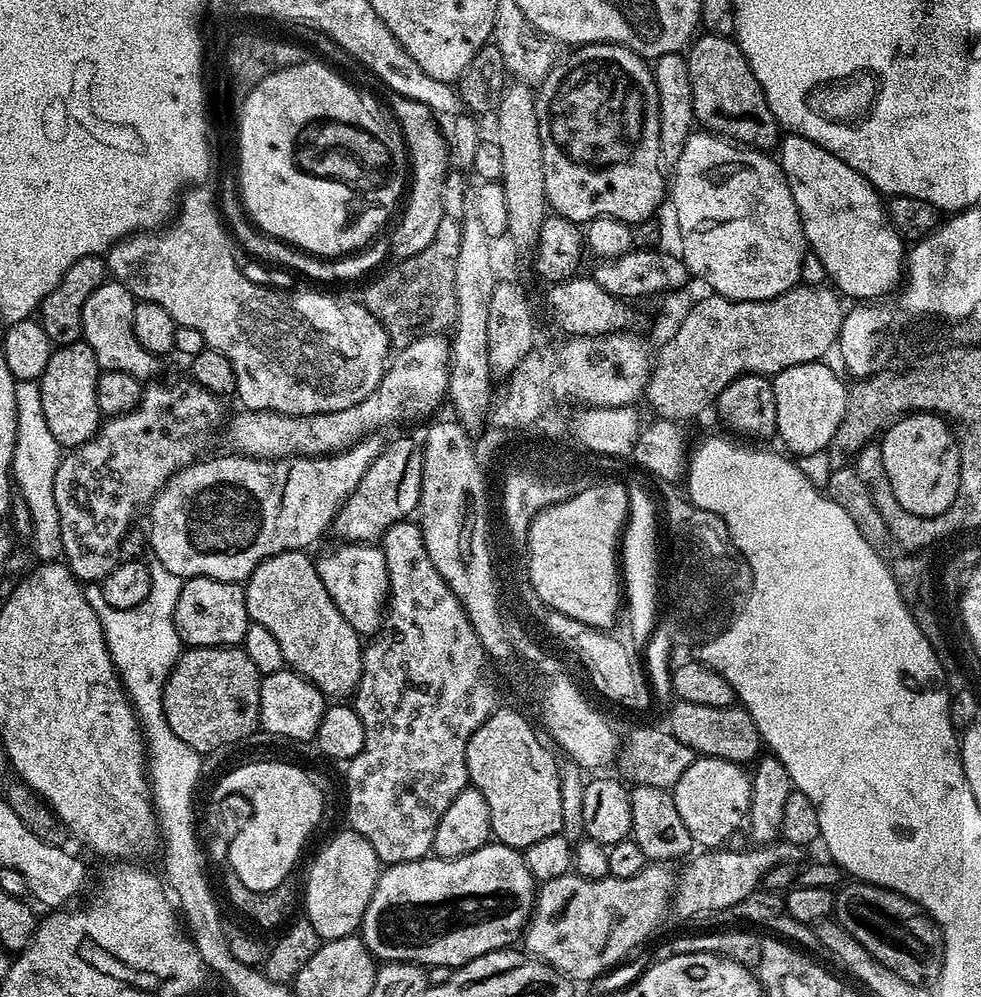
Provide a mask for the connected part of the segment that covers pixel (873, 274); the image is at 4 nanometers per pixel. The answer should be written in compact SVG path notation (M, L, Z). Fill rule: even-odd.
M785 135L779 141L779 152L778 163L790 186L790 194L794 194L794 206L798 206L800 211L807 247L818 258L822 258L822 266L826 266L828 280L834 285L837 293L845 297L853 296L856 302L872 302L875 301L875 296L884 296L896 283L899 285L906 268L906 244L888 220L886 204L881 193L868 183L865 176L846 166L842 158L810 142L810 138Z

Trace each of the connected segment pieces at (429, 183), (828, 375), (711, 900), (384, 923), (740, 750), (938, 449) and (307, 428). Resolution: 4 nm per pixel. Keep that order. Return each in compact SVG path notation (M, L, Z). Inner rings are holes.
M405 96L399 97L400 132L402 143L410 161L410 191L406 196L406 212L400 212L402 221L440 221L445 216L444 186L450 175L450 144L446 132L436 125L437 113L430 111L422 102L414 102Z
M828 362L799 364L771 377L774 390L774 402L778 410L776 436L789 453L797 452L800 456L812 456L815 452L823 453L838 422L846 414L849 385L840 381L840 376L828 365ZM792 451L792 452L791 452Z
M780 842L780 843L772 844L769 846L752 846L752 847L749 847L749 849L750 849L749 852L728 852L729 850L704 850L699 853L701 856L693 855L691 857L691 860L692 859L693 860L689 864L688 869L685 870L684 877L682 877L681 880L679 877L678 887L675 889L675 892L674 892L674 912L677 912L677 914L680 915L681 918L684 920L692 920L695 918L695 916L708 916L711 914L711 912L724 912L727 910L727 908L728 908L728 911L735 909L737 904L741 904L742 901L744 901L744 899L747 898L749 894L751 894L751 892L757 891L757 889L759 889L761 885L763 885L764 876L767 874L768 871L771 870L772 867L774 867L774 865L781 862L803 861L804 859L802 858L804 856L804 852L806 852L805 845L789 844L787 842Z
M489 842L483 844L478 850L474 850L465 856L459 856L453 860L443 858L425 858L414 862L402 862L401 864L387 865L381 871L378 882L374 886L374 894L366 906L366 914L363 922L360 923L358 932L362 937L372 955L380 962L391 962L393 960L411 960L413 964L421 966L446 966L453 970L461 968L463 964L470 963L474 958L482 954L490 954L507 949L509 946L523 937L529 920L532 918L532 909L536 903L536 893L538 891L538 881L530 874L526 866L523 855L517 849L506 846L499 842Z
M676 700L666 713L667 731L678 738L678 742L686 742L686 746L690 746L690 750L697 756L722 758L726 762L748 766L761 755L760 731L758 726L754 726L754 718L750 718L750 714L742 706L698 706L698 702Z
M930 412L901 416L884 429L878 445L890 490L901 507L912 515L926 517L941 515L951 506L960 484L959 446L945 417Z
M438 335L418 338L410 346L399 349L399 351L395 353L394 359L387 365L384 377L380 379L380 385L377 386L377 388L375 388L375 390L366 398L362 398L362 402L358 402L354 406L346 406L346 410L315 412L313 416L287 416L286 414L278 414L277 412L253 412L251 410L240 410L240 413L238 413L228 424L228 440L232 443L231 451L242 456L253 456L256 460L285 460L287 456L330 456L333 452L345 452L348 448L352 448L358 440L376 434L376 431L378 431L379 428L388 428L391 424L402 423L403 420L420 420L423 416L430 415L440 403L445 403L448 395L449 345L449 341L445 339L443 335Z

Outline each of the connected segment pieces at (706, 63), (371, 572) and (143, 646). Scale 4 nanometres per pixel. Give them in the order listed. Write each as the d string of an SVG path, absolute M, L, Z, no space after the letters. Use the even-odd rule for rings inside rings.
M700 34L687 49L690 82L694 86L694 114L707 131L723 136L741 146L757 150L772 150L782 136L780 123L766 102L750 62L730 36Z
M337 543L337 548L324 552L315 561L318 578L322 578L322 586L326 586L326 594L338 606L338 614L354 626L361 638L371 638L380 631L384 620L384 610L388 602L388 571L383 547L375 543L349 544Z
M151 557L147 565L151 578L150 591L138 606L126 610L112 608L103 598L101 585L96 582L89 583L84 588L84 597L86 602L90 603L94 614L98 614L107 648L120 675L121 684L140 720L146 743L149 785L152 786L156 782L156 772L160 772L160 776L168 776L168 768L176 772L176 764L188 764L188 752L193 748L174 734L162 709L166 678L169 677L170 670L176 665L182 651L173 614L184 580L183 577L166 570L156 557Z

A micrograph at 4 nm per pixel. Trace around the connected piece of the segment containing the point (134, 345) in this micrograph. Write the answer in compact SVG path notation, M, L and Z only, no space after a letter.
M107 279L90 298L86 298L86 306L82 306L82 340L94 350L94 358L101 372L122 370L122 374L130 374L141 382L152 382L160 375L161 357L146 350L138 342L134 334L134 310L138 301L131 290L122 286L117 280Z

